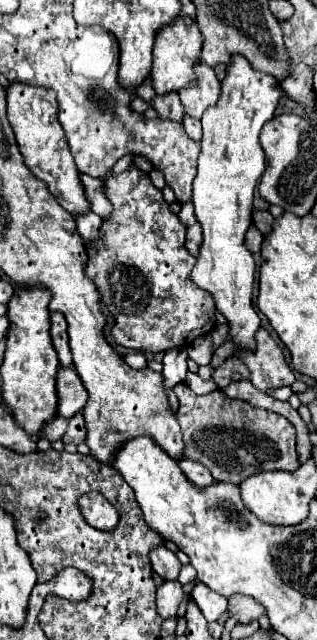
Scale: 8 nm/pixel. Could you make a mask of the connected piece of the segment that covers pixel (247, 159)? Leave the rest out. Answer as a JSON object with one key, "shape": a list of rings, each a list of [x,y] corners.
{"shape":[[[234,56],[232,64],[226,70],[226,78],[222,82],[222,94],[220,94],[218,104],[208,108],[202,116],[204,136],[200,140],[202,152],[198,158],[198,174],[196,174],[194,184],[192,184],[192,204],[194,204],[194,216],[202,226],[204,240],[200,244],[198,262],[190,272],[190,280],[194,284],[198,284],[198,288],[210,292],[210,296],[214,300],[214,308],[226,318],[228,338],[234,342],[234,350],[230,354],[232,358],[240,358],[242,350],[248,350],[248,352],[256,350],[254,336],[260,328],[260,318],[252,308],[256,264],[254,264],[250,250],[244,246],[244,234],[246,234],[248,226],[252,224],[254,188],[256,188],[258,178],[262,176],[262,172],[266,168],[264,150],[260,146],[258,136],[260,136],[262,126],[274,116],[274,110],[276,110],[280,96],[282,96],[282,92],[278,88],[278,82],[272,76],[252,70],[252,66],[248,64],[246,58]]]}

